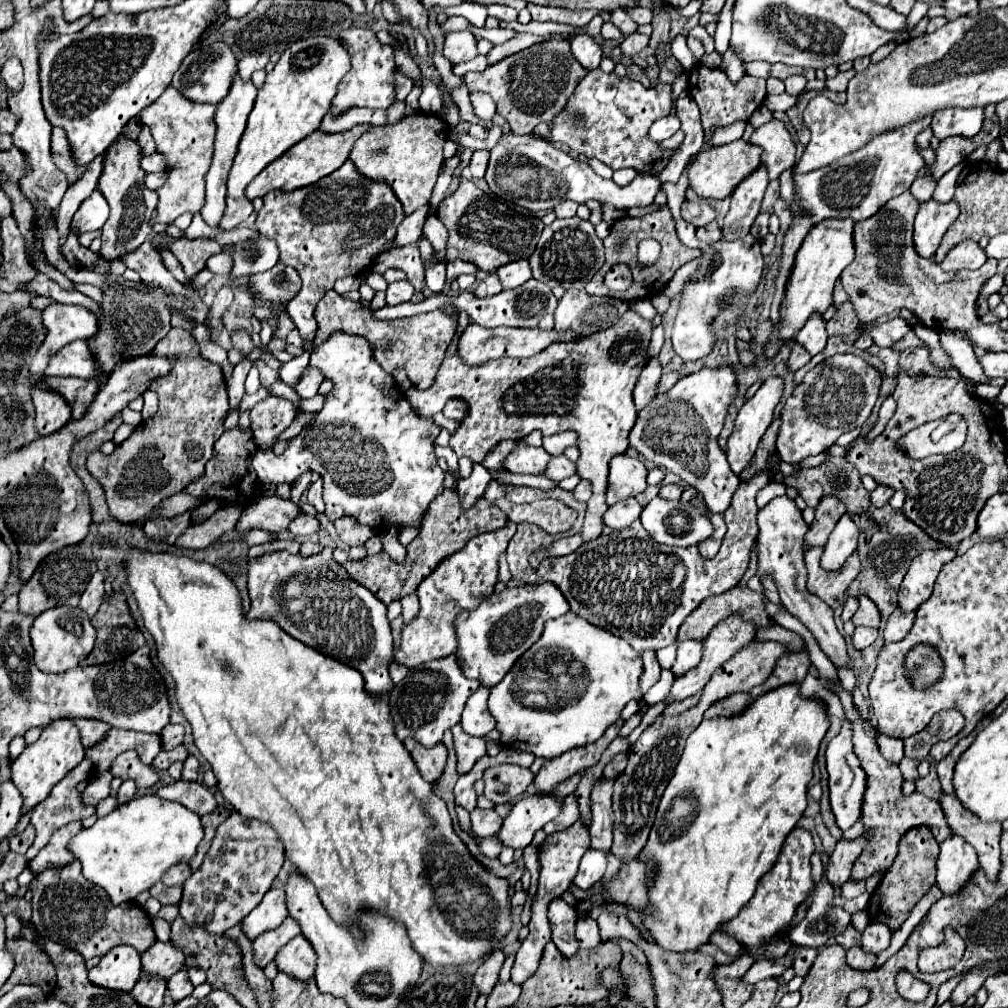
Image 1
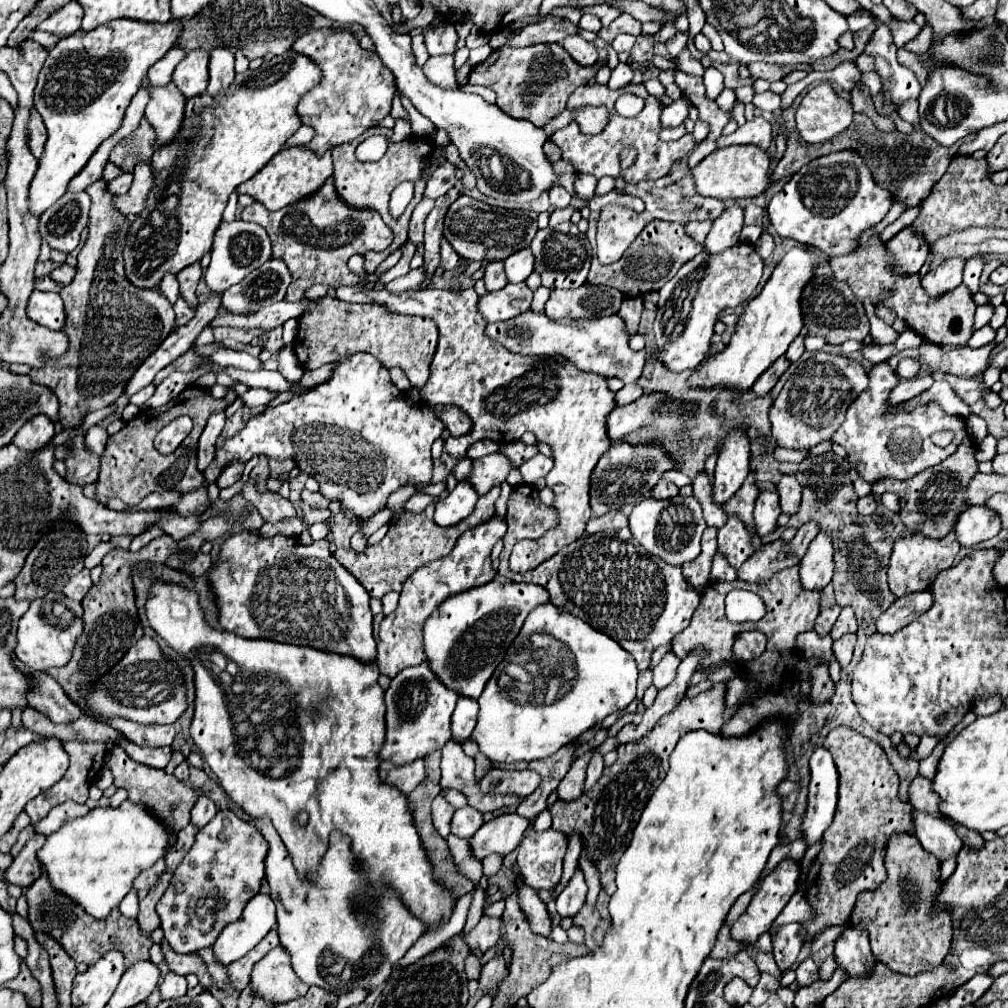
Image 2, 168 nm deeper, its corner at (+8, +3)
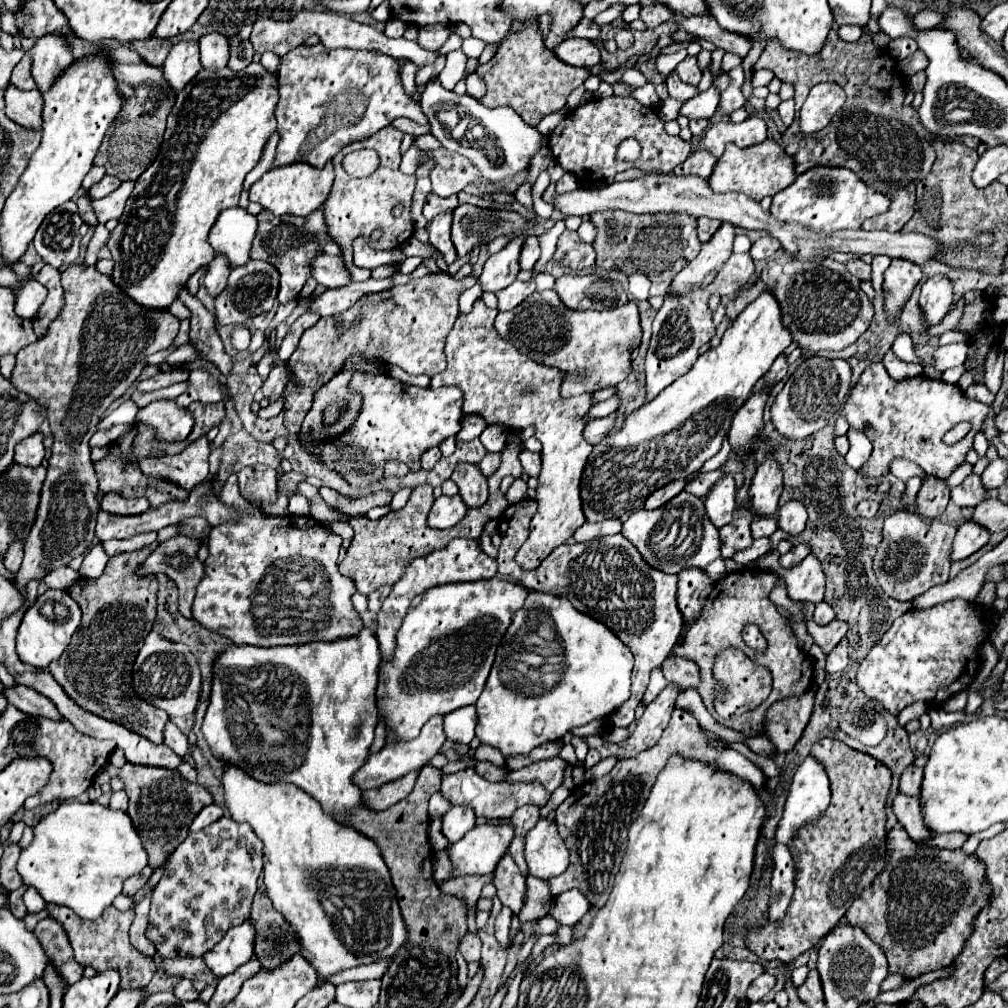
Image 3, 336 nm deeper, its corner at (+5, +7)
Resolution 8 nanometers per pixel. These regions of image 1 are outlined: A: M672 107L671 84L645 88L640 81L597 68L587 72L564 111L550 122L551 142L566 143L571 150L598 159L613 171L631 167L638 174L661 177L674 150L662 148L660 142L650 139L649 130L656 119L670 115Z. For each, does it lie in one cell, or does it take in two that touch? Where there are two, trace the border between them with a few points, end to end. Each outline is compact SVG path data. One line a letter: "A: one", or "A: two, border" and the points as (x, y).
A: one

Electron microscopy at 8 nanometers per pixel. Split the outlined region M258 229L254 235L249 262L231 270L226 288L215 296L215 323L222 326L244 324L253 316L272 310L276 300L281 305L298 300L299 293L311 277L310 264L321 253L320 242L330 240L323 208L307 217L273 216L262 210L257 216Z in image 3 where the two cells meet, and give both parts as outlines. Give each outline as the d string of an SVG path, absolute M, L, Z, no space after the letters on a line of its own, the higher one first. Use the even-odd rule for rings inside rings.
M323 208L311 212L307 217L291 215L273 216L267 210L262 210L257 216L258 229L254 235L253 248L250 259L268 262L277 268L279 273L279 289L277 299L281 305L291 300L298 300L299 293L311 277L310 264L321 253L320 242L330 240L323 216Z
M249 260L243 266L231 270L226 288L215 296L215 323L222 326L244 324L253 316L272 310L275 306L279 289L279 273L273 264L268 262Z

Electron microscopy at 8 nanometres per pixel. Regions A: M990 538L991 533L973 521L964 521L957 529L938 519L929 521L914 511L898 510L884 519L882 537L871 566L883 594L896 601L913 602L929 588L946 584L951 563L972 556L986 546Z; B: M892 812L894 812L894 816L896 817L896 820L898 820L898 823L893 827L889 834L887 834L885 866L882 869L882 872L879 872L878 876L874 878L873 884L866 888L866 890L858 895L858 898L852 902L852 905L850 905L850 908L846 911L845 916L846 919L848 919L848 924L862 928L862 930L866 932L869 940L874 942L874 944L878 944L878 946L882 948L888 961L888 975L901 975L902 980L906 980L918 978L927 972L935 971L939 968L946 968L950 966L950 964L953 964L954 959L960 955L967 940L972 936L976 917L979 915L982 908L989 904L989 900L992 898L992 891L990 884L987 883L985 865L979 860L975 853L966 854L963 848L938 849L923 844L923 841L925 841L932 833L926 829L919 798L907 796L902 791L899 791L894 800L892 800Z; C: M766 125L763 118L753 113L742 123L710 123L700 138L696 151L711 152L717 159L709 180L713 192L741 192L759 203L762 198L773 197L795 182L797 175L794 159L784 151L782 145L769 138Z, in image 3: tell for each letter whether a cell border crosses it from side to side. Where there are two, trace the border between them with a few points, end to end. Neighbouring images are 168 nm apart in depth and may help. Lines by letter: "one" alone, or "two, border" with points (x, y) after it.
A: two, border (957, 529), (951, 541), (949, 551), (950, 563)
B: two, border (898, 822), (912, 839), (922, 843)
C: two, border (768, 138), (747, 147), (740, 147), (731, 142), (723, 149), (719, 159)

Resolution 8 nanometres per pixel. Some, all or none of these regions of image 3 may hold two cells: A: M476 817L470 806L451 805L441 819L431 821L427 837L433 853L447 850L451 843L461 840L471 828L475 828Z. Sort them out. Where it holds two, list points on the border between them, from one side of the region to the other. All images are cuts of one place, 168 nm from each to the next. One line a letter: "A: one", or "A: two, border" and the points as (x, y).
A: two, border (441, 819), (440, 831), (450, 843)

